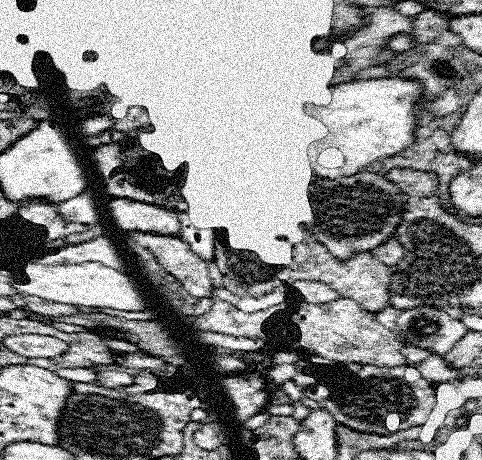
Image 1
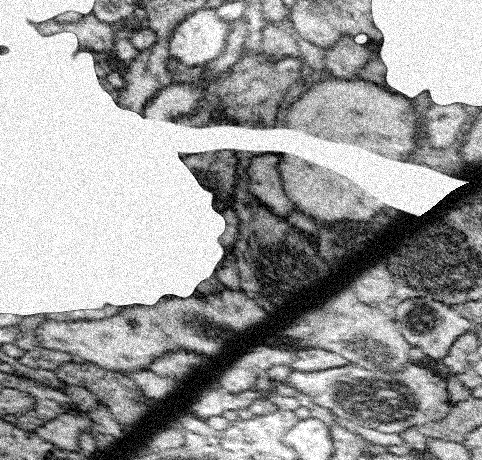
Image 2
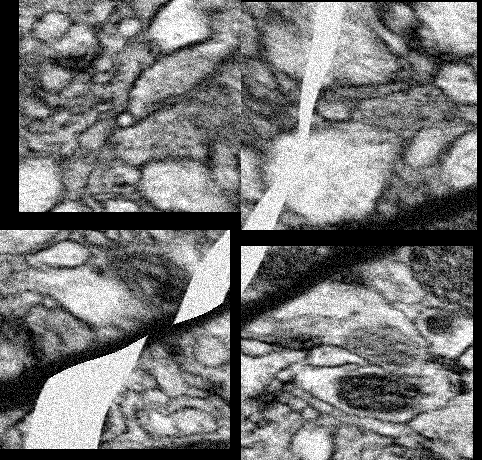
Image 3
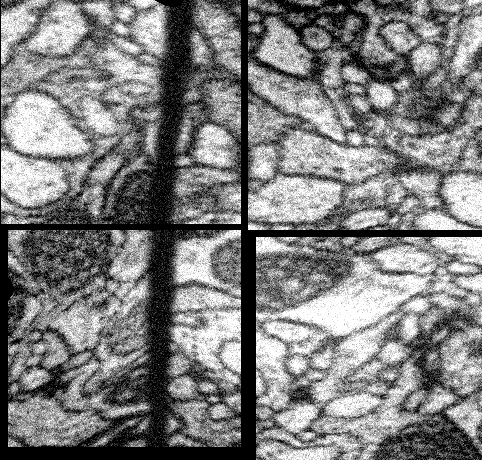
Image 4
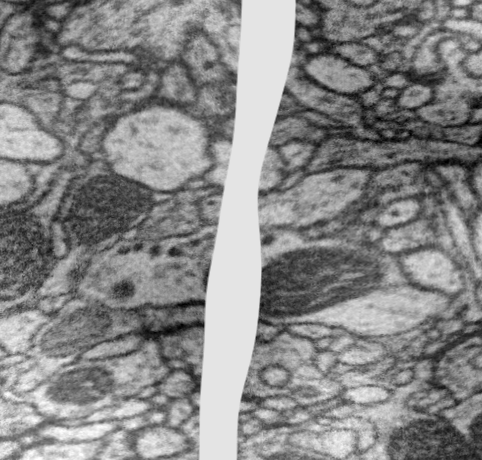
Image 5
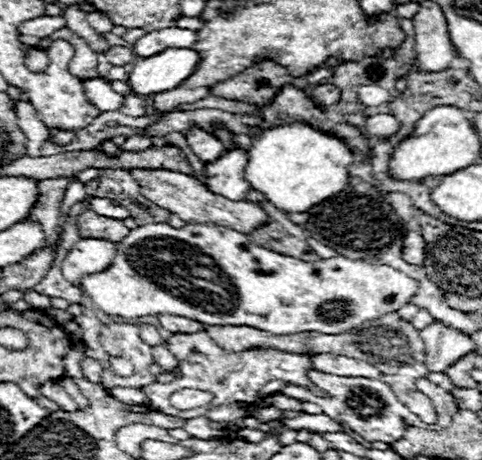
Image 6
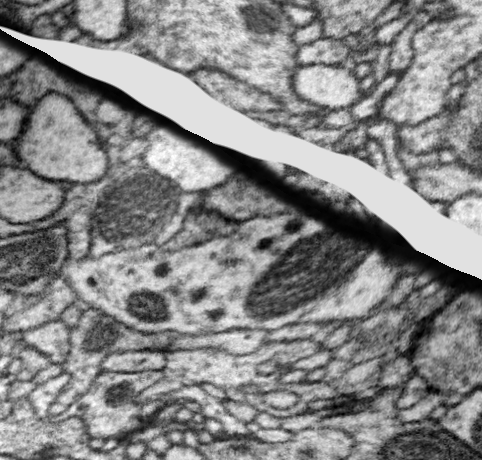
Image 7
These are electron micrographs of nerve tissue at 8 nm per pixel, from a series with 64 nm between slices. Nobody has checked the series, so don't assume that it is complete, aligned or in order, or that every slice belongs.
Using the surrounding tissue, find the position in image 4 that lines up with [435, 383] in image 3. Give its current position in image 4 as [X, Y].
[82, 383]

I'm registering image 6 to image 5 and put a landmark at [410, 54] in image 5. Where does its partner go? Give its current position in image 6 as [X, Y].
[101, 49]

